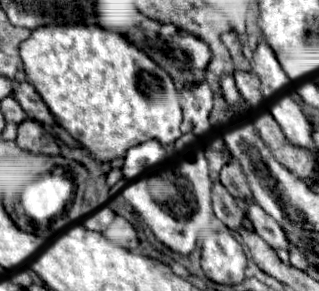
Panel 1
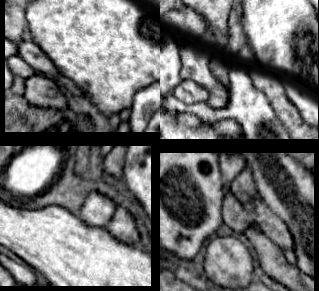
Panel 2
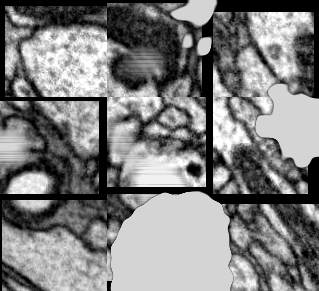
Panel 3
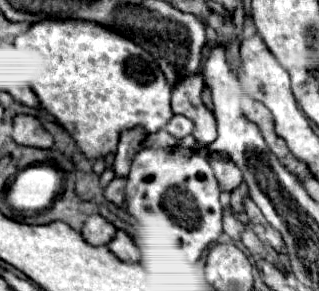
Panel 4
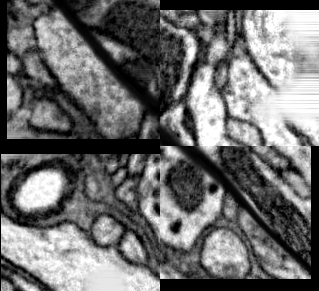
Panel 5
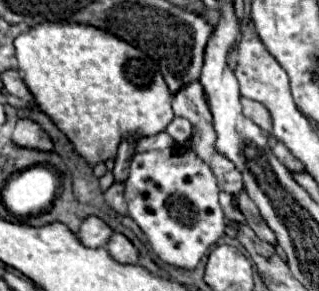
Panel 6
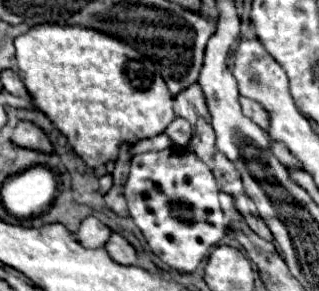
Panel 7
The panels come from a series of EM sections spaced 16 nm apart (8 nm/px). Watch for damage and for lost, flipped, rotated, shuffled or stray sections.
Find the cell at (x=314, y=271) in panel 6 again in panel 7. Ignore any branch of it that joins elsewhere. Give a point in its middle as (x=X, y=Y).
(x=314, y=255)

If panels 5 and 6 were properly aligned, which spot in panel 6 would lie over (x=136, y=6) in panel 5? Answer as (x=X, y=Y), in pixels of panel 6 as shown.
(x=136, y=6)

